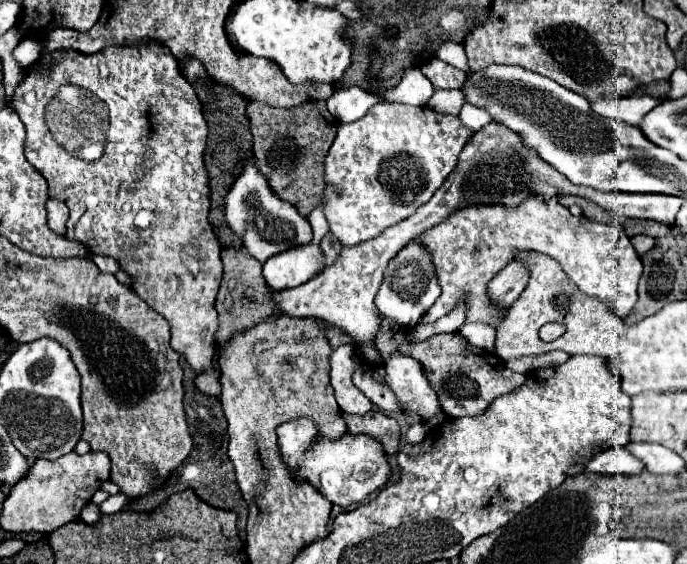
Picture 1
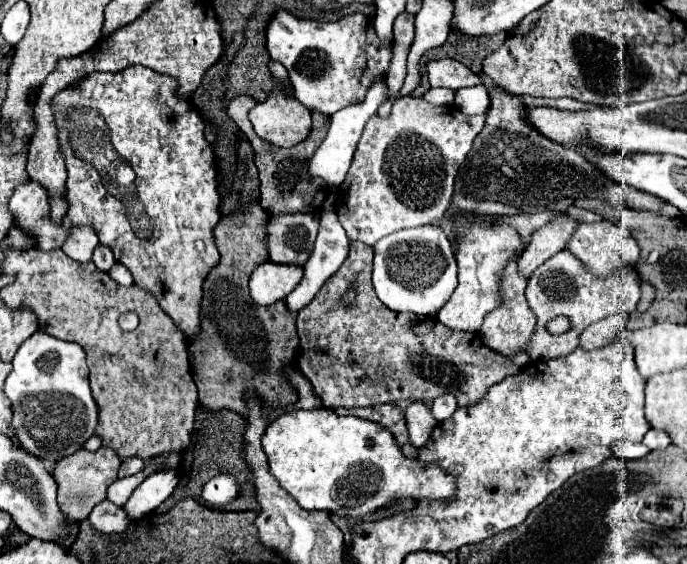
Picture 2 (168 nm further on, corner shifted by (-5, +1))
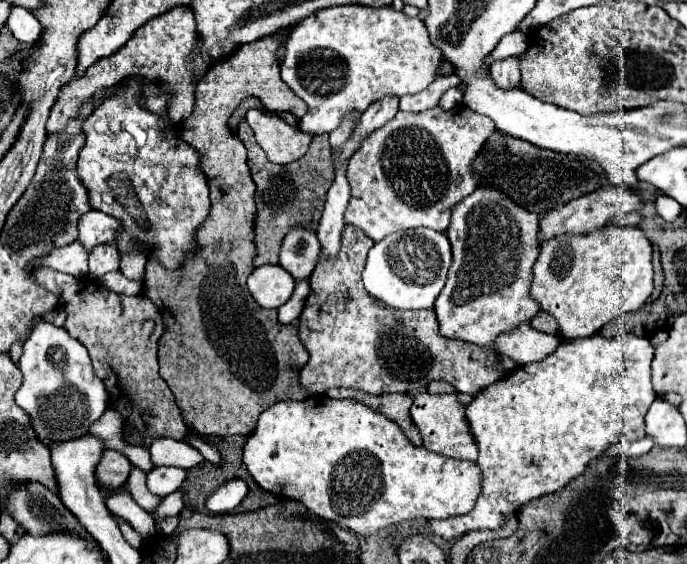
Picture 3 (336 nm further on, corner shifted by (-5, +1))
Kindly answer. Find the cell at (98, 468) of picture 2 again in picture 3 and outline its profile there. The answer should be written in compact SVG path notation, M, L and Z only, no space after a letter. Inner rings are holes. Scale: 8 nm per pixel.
M106 449L96 465L96 479L100 489L118 489L122 481L126 481L128 473L132 469L132 463L118 451Z

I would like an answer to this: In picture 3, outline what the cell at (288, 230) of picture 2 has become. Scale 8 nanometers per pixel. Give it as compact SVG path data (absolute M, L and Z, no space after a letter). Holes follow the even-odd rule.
M294 227L282 241L280 247L280 265L296 279L308 277L318 263L320 245L316 233L304 227Z

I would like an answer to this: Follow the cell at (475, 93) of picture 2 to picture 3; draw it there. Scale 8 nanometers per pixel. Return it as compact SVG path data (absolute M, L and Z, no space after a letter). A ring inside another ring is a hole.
M518 30L505 35L487 57L486 67L489 69L490 65L496 60L523 53L528 45L528 36Z

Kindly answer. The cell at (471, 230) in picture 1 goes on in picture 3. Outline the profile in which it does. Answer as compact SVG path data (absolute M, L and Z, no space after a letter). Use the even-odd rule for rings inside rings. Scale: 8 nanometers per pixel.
M524 321L512 331L504 331L494 339L494 347L498 353L510 357L518 365L542 361L542 357L550 355L558 341L554 335L546 335L536 331L530 321Z

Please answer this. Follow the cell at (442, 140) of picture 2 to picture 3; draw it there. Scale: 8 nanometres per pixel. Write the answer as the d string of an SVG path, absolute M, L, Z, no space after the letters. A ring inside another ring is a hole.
M466 105L450 111L442 111L440 107L420 113L398 111L394 119L366 137L348 161L346 177L352 197L344 223L364 231L372 241L414 227L430 227L444 233L452 207L478 185L472 161L494 131L496 127L490 117Z

